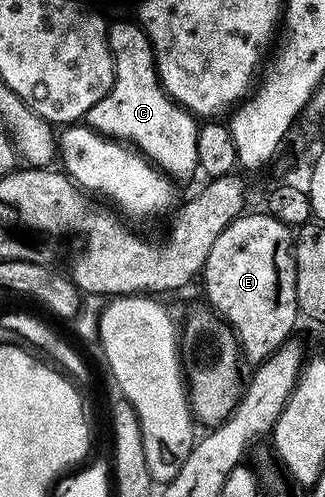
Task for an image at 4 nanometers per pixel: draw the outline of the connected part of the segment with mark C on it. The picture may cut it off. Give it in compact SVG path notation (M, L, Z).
M138 23L111 24L109 28L109 43L111 57L115 59L115 81L111 87L111 94L101 98L97 106L87 111L85 123L88 128L94 128L102 136L110 136L120 142L130 142L148 160L159 165L162 169L192 168L199 163L197 158L197 134L200 125L196 117L192 116L186 108L180 108L163 90L159 83L159 73L155 70L155 52L151 48L149 38L143 33Z

